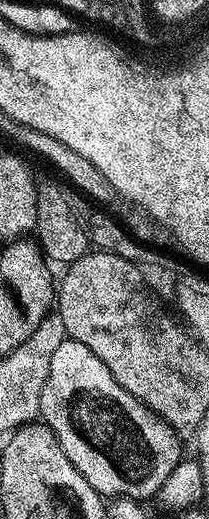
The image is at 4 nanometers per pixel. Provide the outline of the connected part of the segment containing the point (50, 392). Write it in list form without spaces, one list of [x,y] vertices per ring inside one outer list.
[[[67,339],[60,342],[56,354],[52,354],[52,366],[48,366],[48,382],[44,382],[44,394],[40,398],[40,416],[46,425],[56,434],[68,462],[80,470],[84,482],[92,486],[103,498],[125,498],[146,502],[146,499],[157,497],[160,486],[176,470],[184,458],[182,444],[178,441],[179,433],[161,420],[146,404],[141,404],[80,342]]]

